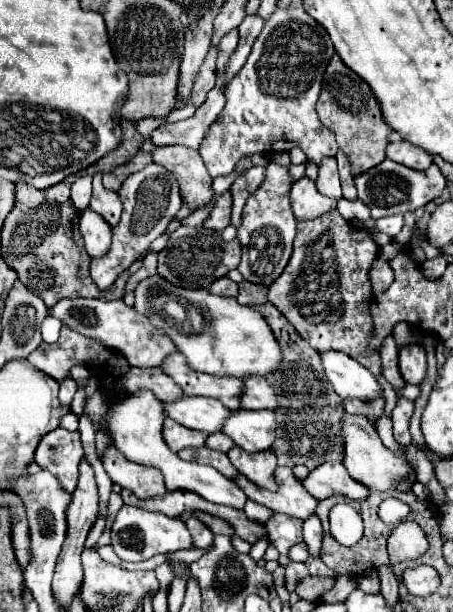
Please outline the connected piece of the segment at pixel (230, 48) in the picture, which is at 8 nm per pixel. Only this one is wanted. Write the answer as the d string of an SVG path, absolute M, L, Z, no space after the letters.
M235 28L235 30L231 30L229 34L225 34L225 36L221 38L219 46L217 46L217 50L219 50L219 54L217 54L217 70L215 70L215 78L217 78L215 88L217 88L217 90L223 88L221 84L225 82L225 64L227 64L227 60L229 60L229 56L235 52L237 42L239 42L239 34L237 34L237 28Z

